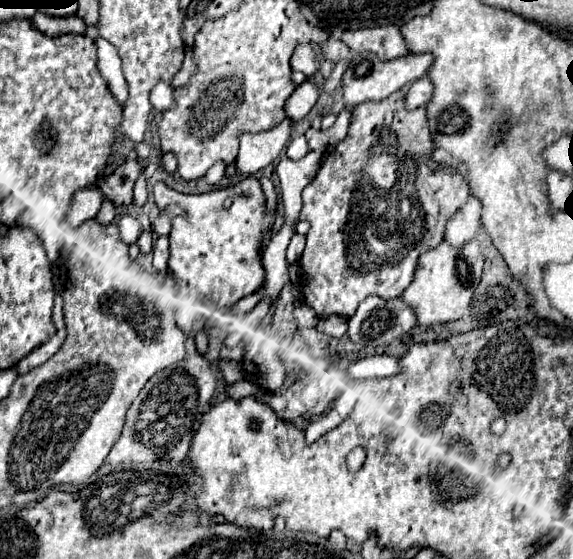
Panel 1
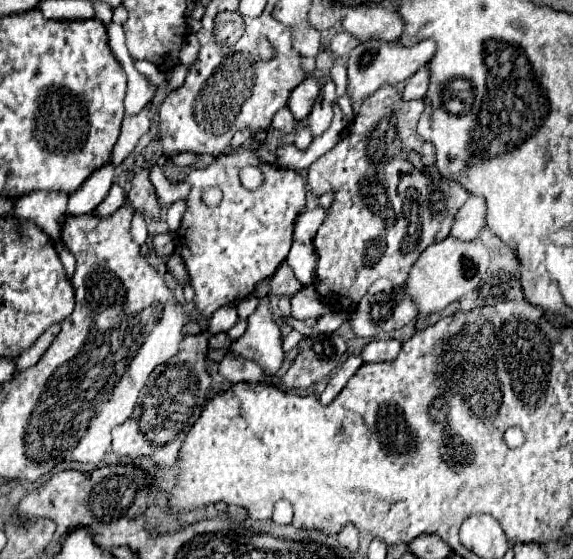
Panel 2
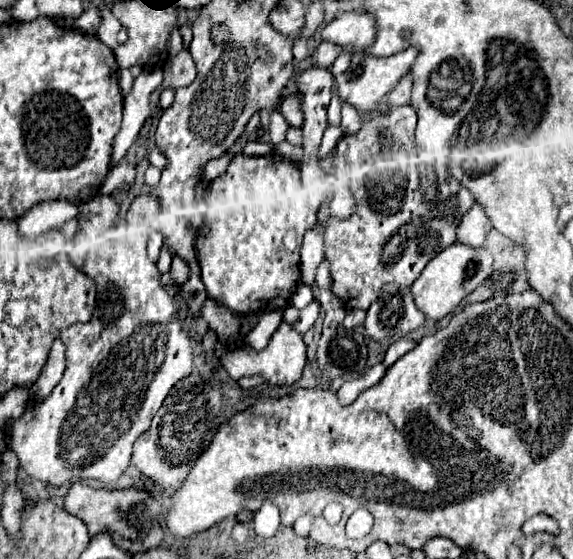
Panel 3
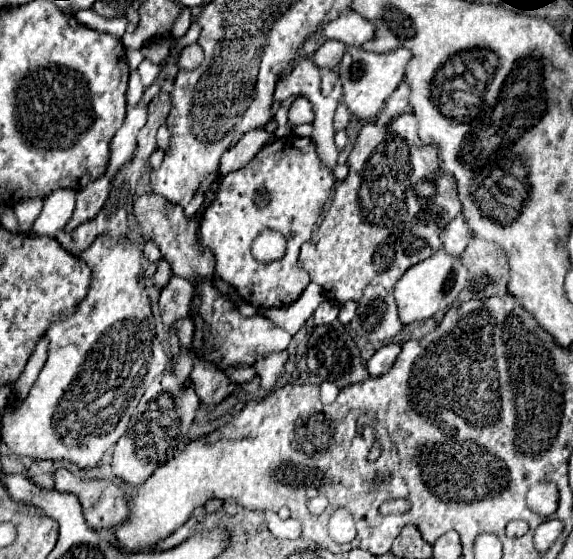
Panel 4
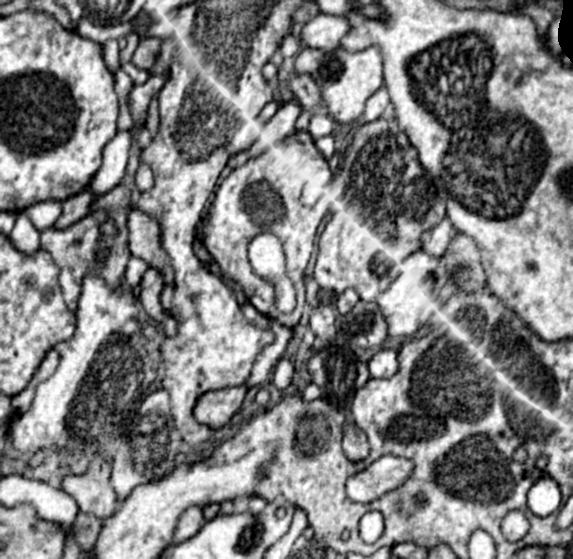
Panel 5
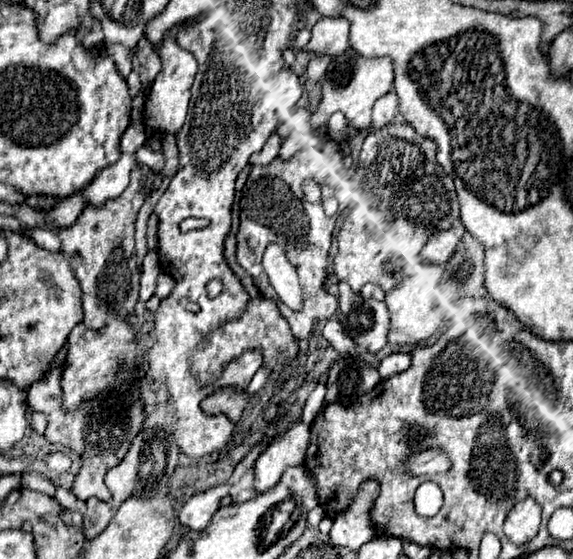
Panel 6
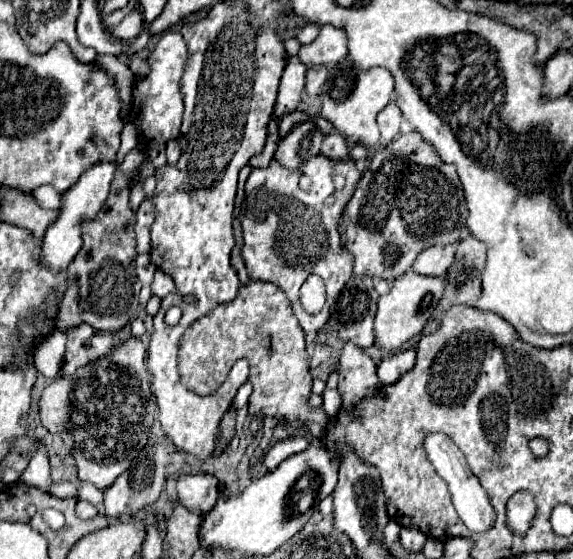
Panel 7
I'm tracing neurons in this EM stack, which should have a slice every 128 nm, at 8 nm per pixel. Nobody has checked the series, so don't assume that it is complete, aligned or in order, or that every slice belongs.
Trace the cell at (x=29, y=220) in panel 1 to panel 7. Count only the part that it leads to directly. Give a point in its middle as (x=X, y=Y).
(x=62, y=240)

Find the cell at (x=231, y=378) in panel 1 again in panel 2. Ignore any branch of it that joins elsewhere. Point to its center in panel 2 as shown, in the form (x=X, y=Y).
(x=219, y=342)

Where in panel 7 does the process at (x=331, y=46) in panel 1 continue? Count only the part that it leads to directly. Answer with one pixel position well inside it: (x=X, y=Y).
(x=316, y=80)

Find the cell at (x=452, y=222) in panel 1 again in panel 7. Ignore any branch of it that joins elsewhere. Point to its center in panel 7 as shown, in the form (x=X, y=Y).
(x=436, y=261)

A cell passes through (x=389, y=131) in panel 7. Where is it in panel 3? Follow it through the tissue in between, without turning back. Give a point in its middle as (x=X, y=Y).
(x=399, y=96)

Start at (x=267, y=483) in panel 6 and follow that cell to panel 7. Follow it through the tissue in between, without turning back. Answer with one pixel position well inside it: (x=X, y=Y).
(x=298, y=444)

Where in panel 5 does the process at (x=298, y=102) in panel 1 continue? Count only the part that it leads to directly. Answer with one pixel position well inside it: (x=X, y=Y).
(x=281, y=126)

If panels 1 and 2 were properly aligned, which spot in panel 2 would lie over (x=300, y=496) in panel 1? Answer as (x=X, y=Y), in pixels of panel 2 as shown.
(x=303, y=476)

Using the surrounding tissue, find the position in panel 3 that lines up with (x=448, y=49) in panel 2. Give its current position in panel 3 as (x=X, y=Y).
(x=439, y=48)

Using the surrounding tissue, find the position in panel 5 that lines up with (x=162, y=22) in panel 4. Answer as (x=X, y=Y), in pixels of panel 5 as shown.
(x=152, y=29)

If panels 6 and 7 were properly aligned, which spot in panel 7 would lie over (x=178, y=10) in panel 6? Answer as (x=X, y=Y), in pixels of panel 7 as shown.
(x=174, y=6)

